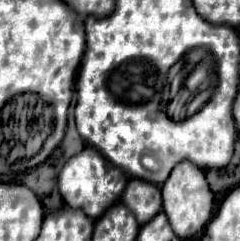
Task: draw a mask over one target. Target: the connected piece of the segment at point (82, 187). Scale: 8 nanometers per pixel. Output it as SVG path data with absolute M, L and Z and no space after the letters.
M86 147L84 151L72 155L58 175L58 187L64 197L64 203L72 209L84 209L84 213L92 219L98 219L112 203L118 201L120 193L128 183L126 173L110 173L108 159L102 159L94 147Z

